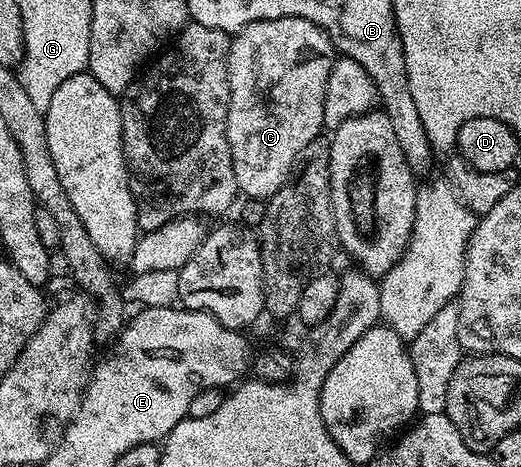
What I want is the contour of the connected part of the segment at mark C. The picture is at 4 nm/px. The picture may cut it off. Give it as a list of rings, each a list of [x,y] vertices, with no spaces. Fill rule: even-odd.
[[[264,18],[237,31],[229,48],[229,111],[225,135],[231,148],[237,189],[245,198],[268,200],[289,181],[307,144],[322,133],[323,100],[334,61],[335,47],[329,33],[306,18]]]

